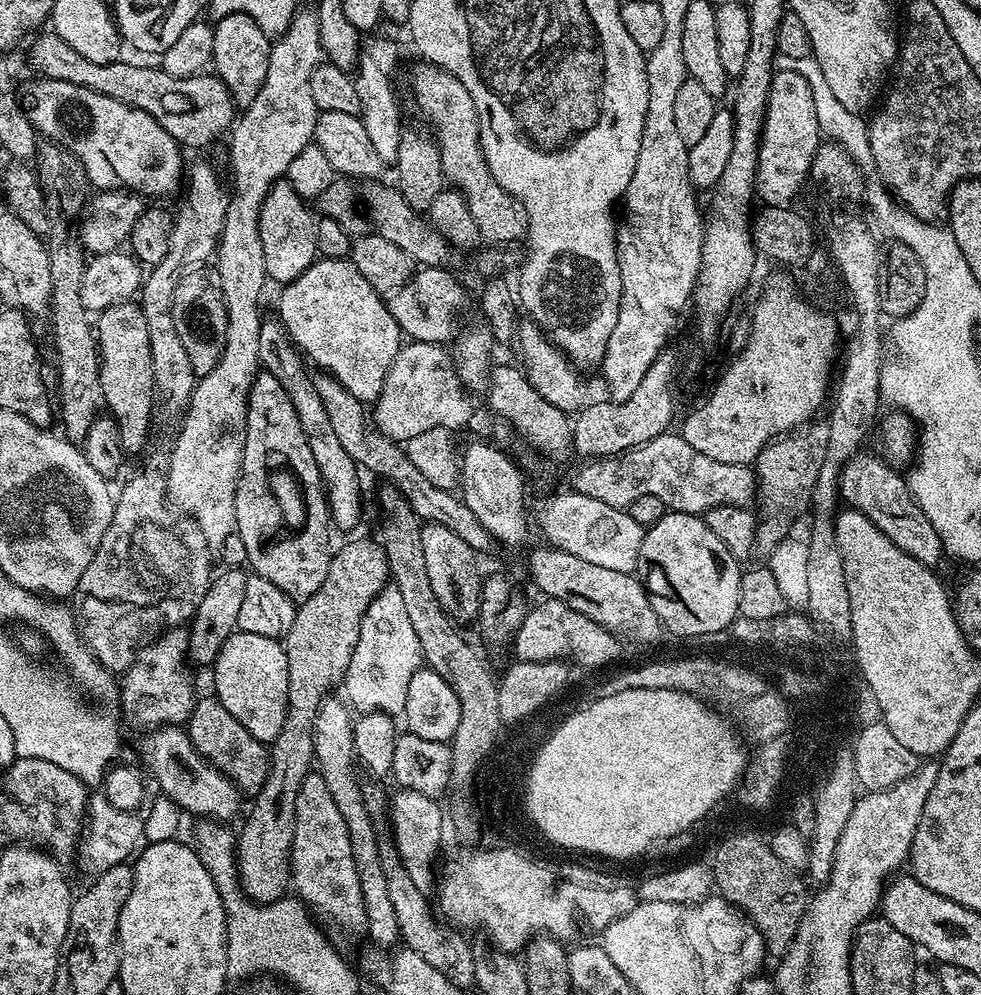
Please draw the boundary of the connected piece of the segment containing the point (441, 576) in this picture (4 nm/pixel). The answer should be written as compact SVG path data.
M425 523L420 529L422 534L422 551L426 557L426 574L430 577L430 586L434 590L434 598L442 606L442 610L457 625L465 626L477 619L480 614L480 585L482 571L476 565L477 552L466 542L441 524Z

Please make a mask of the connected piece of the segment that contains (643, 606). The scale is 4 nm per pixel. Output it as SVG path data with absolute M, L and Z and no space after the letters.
M543 547L529 554L528 572L547 599L564 600L566 606L578 610L578 614L586 614L586 618L598 622L598 626L612 632L621 641L637 640L640 644L648 644L659 638L662 633L660 619L650 606L643 583L633 573L605 570L583 558L574 558L574 554L566 554L566 550Z

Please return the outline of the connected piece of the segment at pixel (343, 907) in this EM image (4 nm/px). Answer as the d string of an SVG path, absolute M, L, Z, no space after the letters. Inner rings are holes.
M309 771L298 790L298 798L294 802L294 822L291 887L309 909L321 912L332 923L331 939L341 949L348 948L360 935L365 935L368 919L358 870L354 866L354 854L350 850L350 830L346 830L346 818L342 818L342 810L338 810L319 771Z

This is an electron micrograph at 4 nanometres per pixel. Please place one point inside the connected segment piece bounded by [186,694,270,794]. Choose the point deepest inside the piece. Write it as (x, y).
(217, 735)

